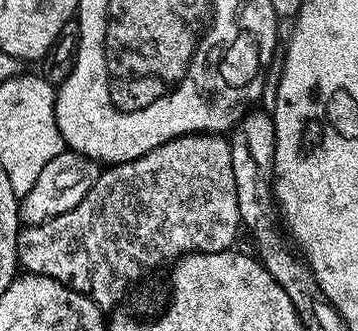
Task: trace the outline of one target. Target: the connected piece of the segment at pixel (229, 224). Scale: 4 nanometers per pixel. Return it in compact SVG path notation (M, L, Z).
M187 133L177 139L169 139L169 143L161 143L161 147L153 147L145 155L141 155L132 161L126 161L120 165L112 165L100 172L97 183L93 183L93 191L73 207L73 211L65 211L65 215L57 215L40 225L29 225L19 230L19 265L27 273L39 273L42 277L52 277L63 285L67 285L73 291L84 293L89 299L93 299L101 307L115 307L120 304L123 292L130 281L139 281L146 273L155 267L166 263L173 263L180 257L189 253L216 253L232 248L236 244L241 233L239 208L237 207L237 183L233 183L233 155L231 154L231 142L226 136L217 133Z

